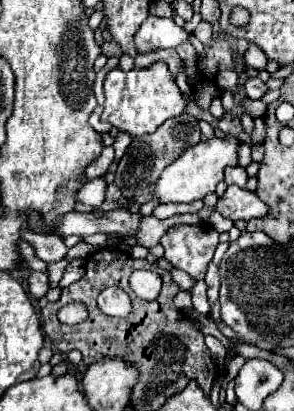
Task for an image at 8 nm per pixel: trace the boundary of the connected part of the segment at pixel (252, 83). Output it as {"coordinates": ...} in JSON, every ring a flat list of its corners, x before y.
{"coordinates":[[248,78,246,84,244,84,244,90,246,90,248,98,252,98,252,100,260,100,262,94,264,94,268,88,266,88,266,84,264,84,260,78]]}

